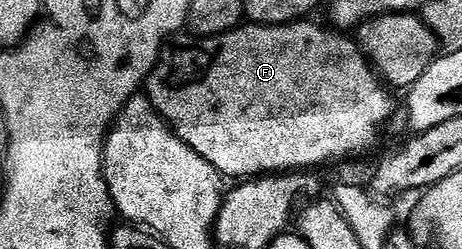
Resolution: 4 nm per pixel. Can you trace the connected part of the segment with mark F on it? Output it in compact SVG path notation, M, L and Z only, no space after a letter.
M296 22L294 24L252 24L240 26L231 32L221 32L218 36L205 36L202 39L191 38L188 44L175 44L164 47L158 64L151 71L145 85L145 95L151 101L159 115L171 125L171 129L205 162L209 162L224 177L258 178L268 174L290 174L296 170L319 170L322 164L331 164L334 160L343 160L346 156L359 156L367 152L379 140L379 131L391 120L395 112L395 100L392 89L381 79L378 72L371 66L370 60L363 55L350 35L340 34L330 27L322 28L311 22Z

